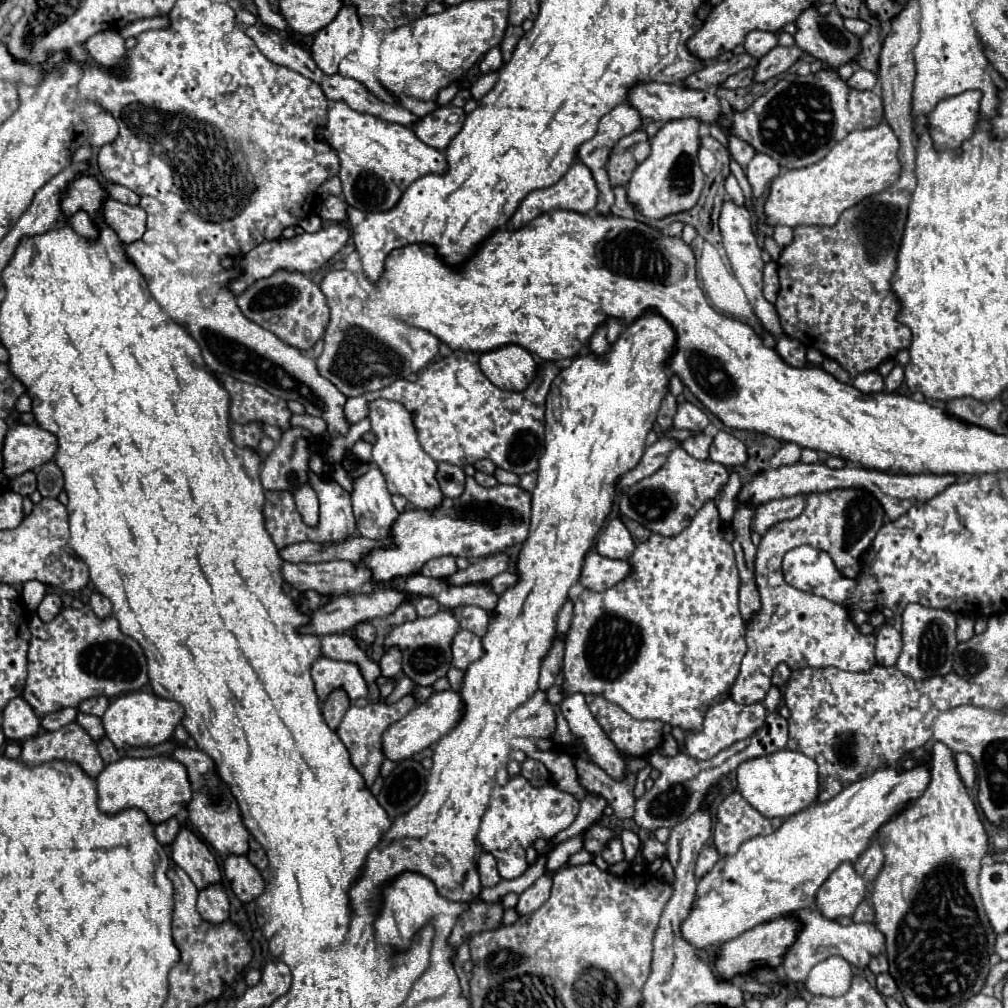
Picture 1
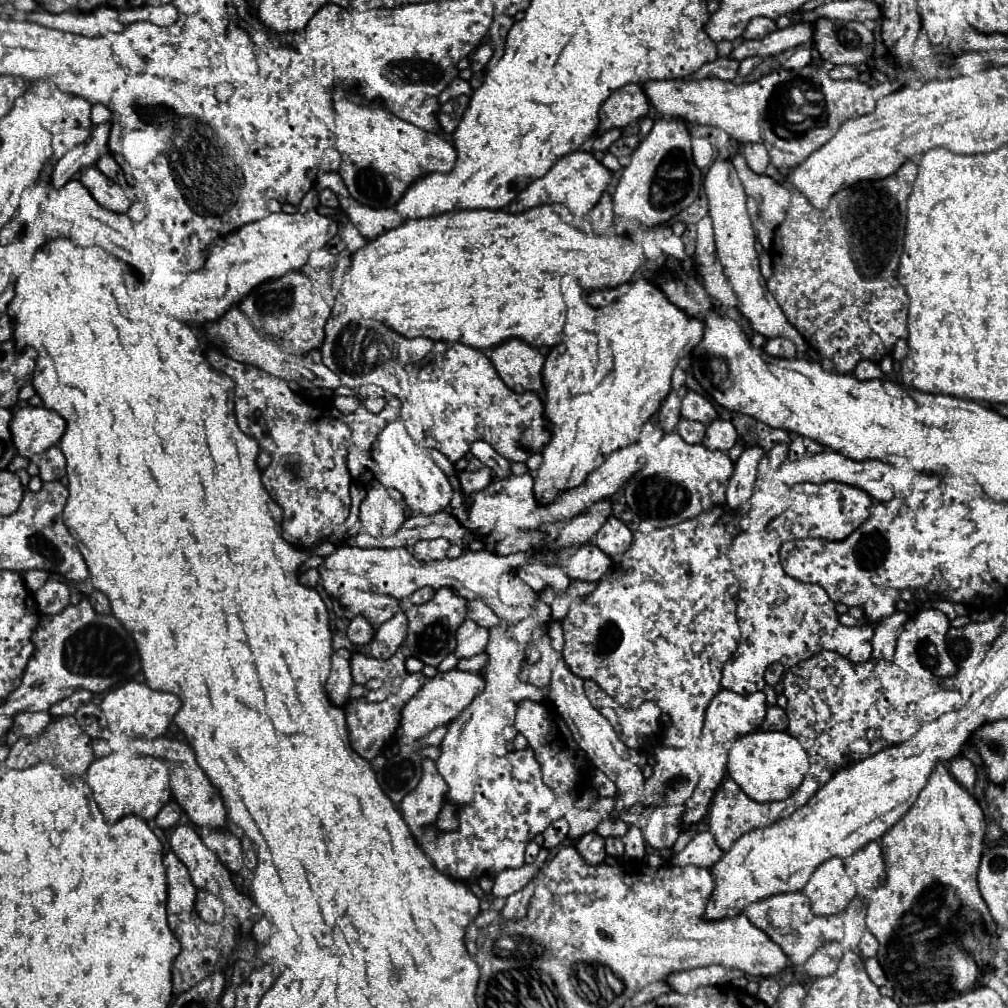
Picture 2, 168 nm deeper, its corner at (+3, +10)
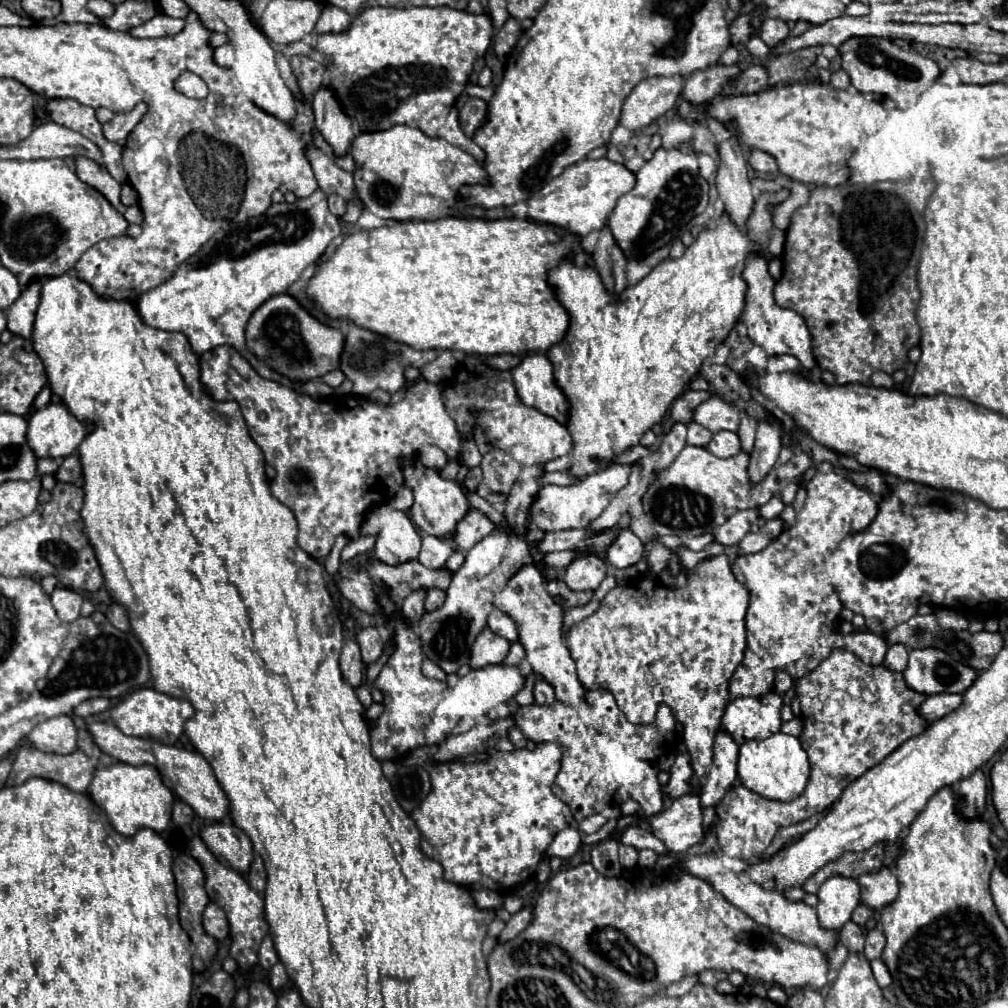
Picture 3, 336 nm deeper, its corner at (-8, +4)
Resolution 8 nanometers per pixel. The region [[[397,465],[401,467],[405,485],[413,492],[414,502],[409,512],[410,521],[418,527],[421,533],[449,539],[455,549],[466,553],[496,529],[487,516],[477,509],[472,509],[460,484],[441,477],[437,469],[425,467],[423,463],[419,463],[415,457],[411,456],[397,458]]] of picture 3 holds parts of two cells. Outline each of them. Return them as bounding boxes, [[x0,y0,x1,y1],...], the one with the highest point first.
[[397,457,472,538],[450,509,496,553]]

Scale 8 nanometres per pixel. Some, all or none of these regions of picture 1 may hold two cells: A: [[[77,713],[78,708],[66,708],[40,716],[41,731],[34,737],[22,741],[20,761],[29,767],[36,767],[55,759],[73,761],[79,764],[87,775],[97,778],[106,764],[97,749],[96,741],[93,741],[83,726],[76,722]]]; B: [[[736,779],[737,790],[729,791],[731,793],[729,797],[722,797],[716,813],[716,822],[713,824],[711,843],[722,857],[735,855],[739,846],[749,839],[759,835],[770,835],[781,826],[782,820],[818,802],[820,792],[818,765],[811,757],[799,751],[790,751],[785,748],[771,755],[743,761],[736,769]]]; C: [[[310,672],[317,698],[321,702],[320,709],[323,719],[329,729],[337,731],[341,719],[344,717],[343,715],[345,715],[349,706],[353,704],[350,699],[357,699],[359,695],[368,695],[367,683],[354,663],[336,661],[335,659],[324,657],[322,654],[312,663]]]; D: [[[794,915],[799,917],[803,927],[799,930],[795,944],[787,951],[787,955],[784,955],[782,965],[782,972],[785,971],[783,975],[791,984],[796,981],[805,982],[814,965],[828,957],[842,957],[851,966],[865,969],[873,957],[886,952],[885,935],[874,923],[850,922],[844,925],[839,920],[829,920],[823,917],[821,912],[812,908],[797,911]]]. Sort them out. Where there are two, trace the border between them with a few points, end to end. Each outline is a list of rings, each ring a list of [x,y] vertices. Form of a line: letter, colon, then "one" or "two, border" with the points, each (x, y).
A: two, border (75, 722), (68, 722), (55, 730), (41, 731)
B: two, border (737, 790), (764, 816), (768, 818), (780, 817), (782, 819)
C: two, border (349, 700), (340, 689), (336, 689), (321, 703)
D: one

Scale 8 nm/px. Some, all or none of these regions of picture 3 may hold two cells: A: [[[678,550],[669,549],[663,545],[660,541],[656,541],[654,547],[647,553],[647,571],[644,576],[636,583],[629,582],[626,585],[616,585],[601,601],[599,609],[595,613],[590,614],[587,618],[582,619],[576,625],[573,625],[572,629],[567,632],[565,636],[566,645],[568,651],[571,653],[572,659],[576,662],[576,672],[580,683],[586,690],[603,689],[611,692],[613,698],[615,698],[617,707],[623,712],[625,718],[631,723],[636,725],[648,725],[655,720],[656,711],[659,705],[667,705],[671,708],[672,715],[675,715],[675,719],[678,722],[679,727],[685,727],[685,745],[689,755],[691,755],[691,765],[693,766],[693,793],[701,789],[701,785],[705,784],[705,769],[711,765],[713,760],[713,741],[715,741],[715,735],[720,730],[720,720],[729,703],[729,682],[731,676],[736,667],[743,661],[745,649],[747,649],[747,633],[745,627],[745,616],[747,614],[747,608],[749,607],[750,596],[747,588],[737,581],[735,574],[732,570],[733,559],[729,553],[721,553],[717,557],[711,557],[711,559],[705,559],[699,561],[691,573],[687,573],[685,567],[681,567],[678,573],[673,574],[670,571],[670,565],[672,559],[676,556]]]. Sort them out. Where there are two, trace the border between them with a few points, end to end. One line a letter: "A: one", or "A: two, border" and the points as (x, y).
A: one

